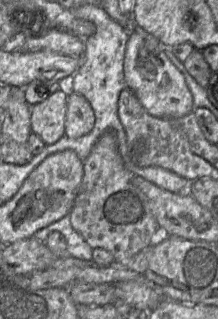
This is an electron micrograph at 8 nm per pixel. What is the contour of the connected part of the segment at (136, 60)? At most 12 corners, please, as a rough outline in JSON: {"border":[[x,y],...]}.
{"border":[[130,32],[124,81],[157,118],[194,110],[164,45]]}

